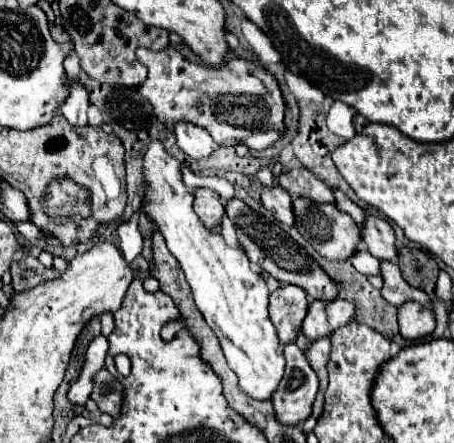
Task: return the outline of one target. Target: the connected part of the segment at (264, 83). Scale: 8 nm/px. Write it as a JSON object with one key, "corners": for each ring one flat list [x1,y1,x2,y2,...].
{"corners":[[139,47,136,56,149,69,149,77,143,85,137,85,137,93,151,103,153,113,167,127,171,127,179,121,193,123,193,125,199,125,199,127,207,129,207,133,213,137,213,141,217,145,235,147,237,143,243,143,251,151,271,147,271,127,279,135,285,131,285,123,283,123,285,101,283,101,283,95,279,91,279,85,277,85,275,77,267,69,263,69,261,65,253,65,251,61,247,61,243,57,233,57,227,63,217,65,217,67,199,65,199,63,193,63,193,61,187,61,181,55,181,51,175,49,175,47,167,47,163,51,151,51,151,49]]}

